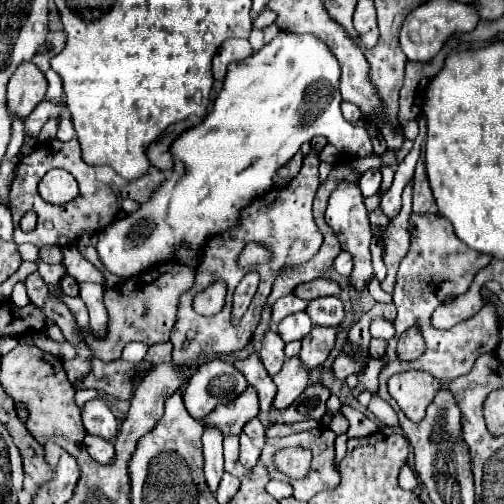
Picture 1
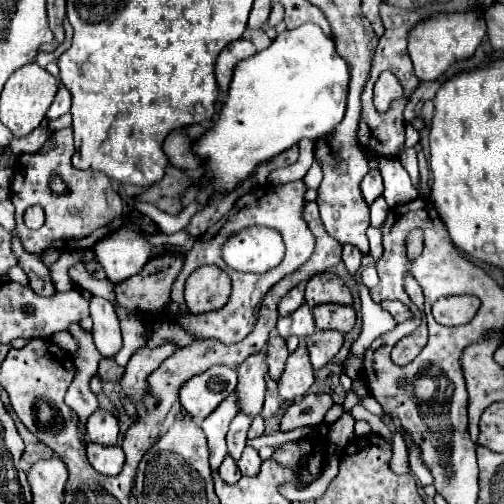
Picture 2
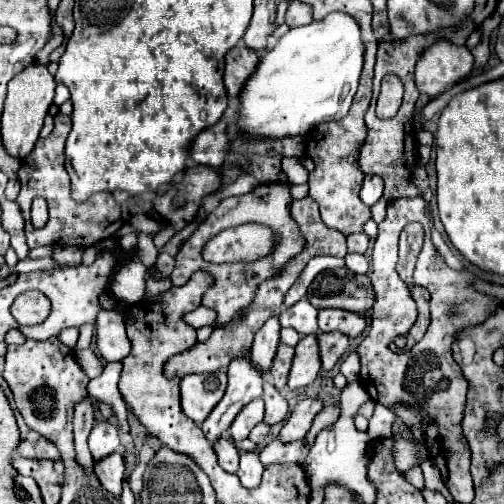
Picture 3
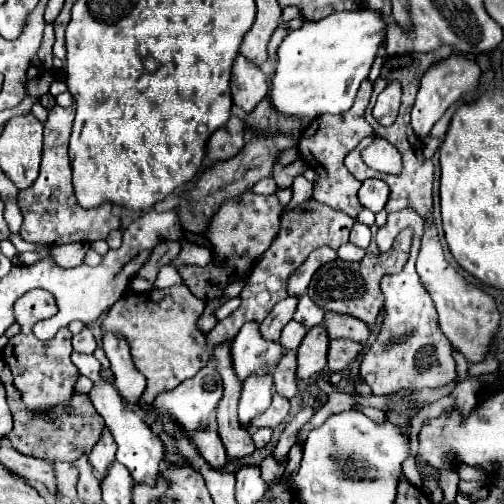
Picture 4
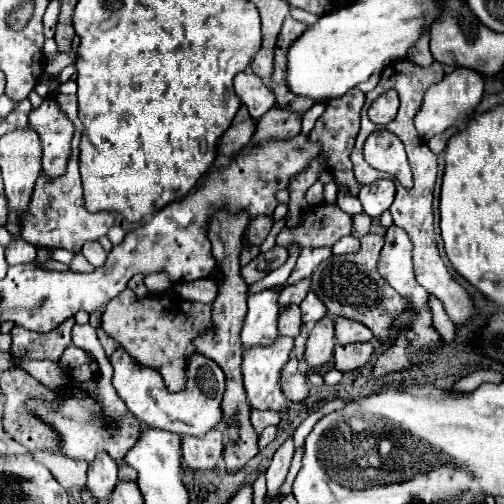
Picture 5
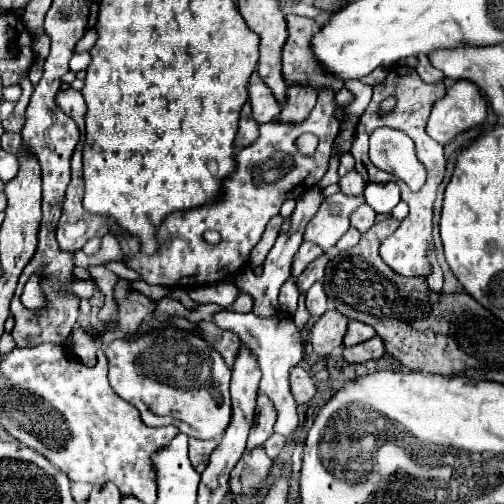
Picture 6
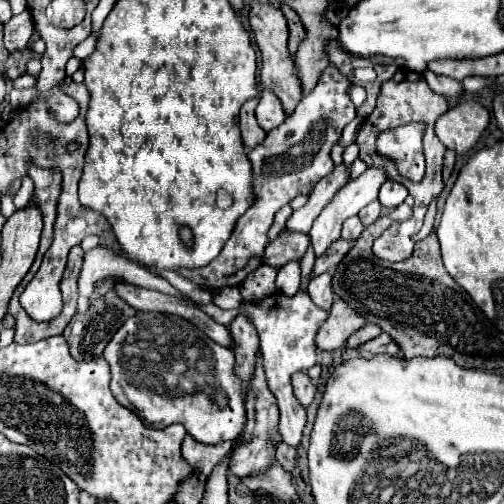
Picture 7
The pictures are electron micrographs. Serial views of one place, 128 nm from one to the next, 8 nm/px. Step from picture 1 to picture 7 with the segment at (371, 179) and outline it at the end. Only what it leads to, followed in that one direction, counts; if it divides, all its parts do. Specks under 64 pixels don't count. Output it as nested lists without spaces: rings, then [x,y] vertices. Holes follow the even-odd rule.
[[[386,180],[380,188],[380,194],[378,194],[378,202],[384,206],[384,208],[396,208],[398,204],[404,202],[404,198],[408,196],[408,190],[398,184],[398,182],[390,182]]]

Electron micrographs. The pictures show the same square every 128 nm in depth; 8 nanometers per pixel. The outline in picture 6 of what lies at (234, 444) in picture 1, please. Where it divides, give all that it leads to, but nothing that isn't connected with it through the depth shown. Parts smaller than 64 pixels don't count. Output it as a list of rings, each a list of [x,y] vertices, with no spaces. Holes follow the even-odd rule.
[[[220,312],[220,314],[214,314],[212,320],[220,328],[236,332],[240,336],[240,340],[244,344],[248,344],[248,348],[252,348],[252,354],[256,356],[256,360],[260,364],[260,372],[262,372],[258,392],[266,394],[272,400],[272,404],[276,406],[276,410],[278,410],[278,420],[276,420],[274,432],[280,432],[282,436],[290,436],[298,426],[298,414],[296,414],[296,402],[294,402],[294,398],[290,394],[288,374],[290,374],[290,368],[300,364],[302,358],[304,358],[304,354],[302,354],[302,338],[300,338],[298,328],[294,326],[292,316],[278,314],[274,318],[258,318],[252,312],[248,312],[248,314]]]

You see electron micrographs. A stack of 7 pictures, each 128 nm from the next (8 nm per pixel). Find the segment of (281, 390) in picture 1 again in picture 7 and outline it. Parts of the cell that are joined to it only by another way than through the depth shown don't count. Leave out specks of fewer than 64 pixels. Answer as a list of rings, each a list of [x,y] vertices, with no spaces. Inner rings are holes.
[[[336,300],[332,304],[332,310],[326,318],[326,322],[320,326],[316,334],[316,346],[320,350],[336,350],[346,344],[348,336],[364,326],[364,320],[356,316],[356,312],[342,300]]]

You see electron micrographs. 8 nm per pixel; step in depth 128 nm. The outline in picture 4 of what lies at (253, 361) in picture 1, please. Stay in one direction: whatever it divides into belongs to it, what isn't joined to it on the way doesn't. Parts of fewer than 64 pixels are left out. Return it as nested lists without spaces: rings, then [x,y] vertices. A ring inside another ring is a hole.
[[[274,392],[274,394],[272,394],[272,404],[270,404],[270,408],[268,408],[264,414],[260,414],[260,416],[254,420],[254,424],[256,424],[256,426],[270,426],[270,428],[276,428],[276,426],[286,418],[288,408],[290,408],[288,400]]]

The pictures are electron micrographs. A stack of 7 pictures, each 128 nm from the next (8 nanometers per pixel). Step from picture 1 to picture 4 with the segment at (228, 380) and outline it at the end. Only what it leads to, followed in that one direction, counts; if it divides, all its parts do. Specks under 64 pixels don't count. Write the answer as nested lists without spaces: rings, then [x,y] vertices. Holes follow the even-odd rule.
[[[204,366],[194,378],[188,378],[172,392],[160,394],[154,406],[178,420],[186,432],[192,432],[206,426],[210,412],[220,402],[220,396],[220,374],[212,366]]]

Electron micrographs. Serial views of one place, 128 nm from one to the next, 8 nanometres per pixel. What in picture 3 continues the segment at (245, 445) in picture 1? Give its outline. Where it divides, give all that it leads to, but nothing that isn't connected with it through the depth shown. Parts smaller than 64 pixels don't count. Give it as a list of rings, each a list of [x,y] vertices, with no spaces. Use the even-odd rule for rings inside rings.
[[[240,452],[238,478],[246,488],[256,488],[260,484],[262,472],[264,472],[264,464],[260,462],[256,452]]]

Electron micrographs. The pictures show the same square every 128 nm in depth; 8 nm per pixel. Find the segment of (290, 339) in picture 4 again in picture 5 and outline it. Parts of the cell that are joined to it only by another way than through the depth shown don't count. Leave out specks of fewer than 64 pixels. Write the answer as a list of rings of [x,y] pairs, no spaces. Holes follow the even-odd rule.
[[[288,306],[280,318],[278,318],[278,332],[280,336],[290,336],[296,338],[300,334],[302,320],[300,320],[300,308],[298,306]]]

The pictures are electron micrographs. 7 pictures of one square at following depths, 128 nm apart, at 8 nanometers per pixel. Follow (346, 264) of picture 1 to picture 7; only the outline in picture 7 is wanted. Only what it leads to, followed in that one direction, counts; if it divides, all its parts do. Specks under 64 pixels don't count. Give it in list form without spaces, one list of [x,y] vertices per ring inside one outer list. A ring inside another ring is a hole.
[[[374,200],[372,204],[368,204],[366,208],[362,208],[362,210],[360,210],[358,218],[362,220],[362,224],[364,224],[364,226],[370,226],[372,222],[376,222],[376,218],[380,216],[380,212],[382,212],[382,206],[378,204],[378,200]]]

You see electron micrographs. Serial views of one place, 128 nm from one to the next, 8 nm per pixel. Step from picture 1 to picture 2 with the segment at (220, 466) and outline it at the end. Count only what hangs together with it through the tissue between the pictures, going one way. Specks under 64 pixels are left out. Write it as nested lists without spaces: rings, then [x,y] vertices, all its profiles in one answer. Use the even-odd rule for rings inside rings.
[[[236,394],[228,396],[228,400],[224,400],[224,404],[220,404],[216,408],[216,412],[212,412],[212,416],[208,416],[208,420],[202,422],[202,430],[208,438],[208,448],[210,448],[210,468],[212,472],[218,470],[220,460],[224,460],[226,452],[226,432],[228,432],[228,424],[230,420],[238,414],[238,406],[236,406]]]

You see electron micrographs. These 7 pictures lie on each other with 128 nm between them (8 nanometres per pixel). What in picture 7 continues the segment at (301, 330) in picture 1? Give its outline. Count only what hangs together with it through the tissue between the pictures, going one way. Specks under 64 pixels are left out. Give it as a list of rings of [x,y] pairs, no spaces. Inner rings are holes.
[[[320,274],[320,276],[314,276],[310,280],[310,286],[308,286],[308,294],[310,294],[312,302],[316,306],[320,306],[322,310],[330,310],[330,306],[334,302],[330,280],[332,280],[330,274]]]

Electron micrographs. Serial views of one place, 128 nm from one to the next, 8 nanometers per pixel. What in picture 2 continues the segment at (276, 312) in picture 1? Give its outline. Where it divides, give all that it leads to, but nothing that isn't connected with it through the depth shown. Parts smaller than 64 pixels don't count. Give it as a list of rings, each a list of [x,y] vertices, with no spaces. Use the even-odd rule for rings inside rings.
[[[300,282],[296,288],[292,288],[278,304],[278,314],[280,316],[288,316],[292,314],[296,308],[300,308],[304,304],[304,288],[306,288],[306,282]]]

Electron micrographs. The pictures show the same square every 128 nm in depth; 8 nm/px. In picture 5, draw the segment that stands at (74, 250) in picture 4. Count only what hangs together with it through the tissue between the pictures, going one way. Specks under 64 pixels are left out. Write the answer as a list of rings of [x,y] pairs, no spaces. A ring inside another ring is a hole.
[[[74,252],[74,258],[70,262],[70,270],[76,270],[76,272],[92,272],[94,266],[88,264],[88,260],[82,256],[82,252]]]

